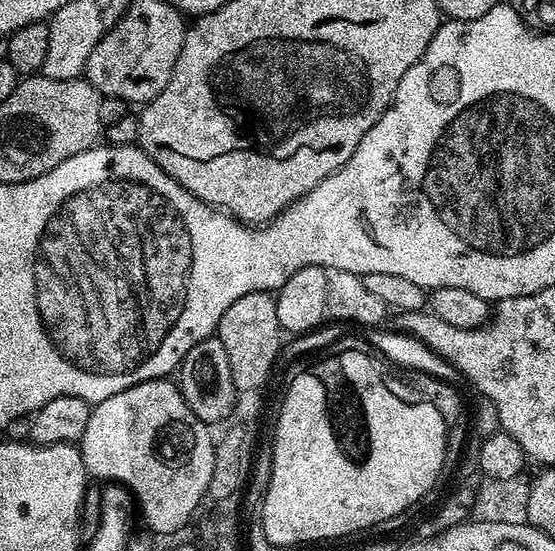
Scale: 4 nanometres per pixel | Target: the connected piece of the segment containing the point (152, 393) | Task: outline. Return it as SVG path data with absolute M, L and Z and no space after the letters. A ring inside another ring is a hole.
M170 379L146 380L94 405L89 414L89 426L85 426L85 434L77 447L83 455L88 477L95 479L96 476L100 482L122 485L136 501L139 499L143 520L152 528L152 533L175 532L190 522L191 515L198 510L199 503L204 503L209 490L215 457L211 432L212 429L189 410L185 398Z

